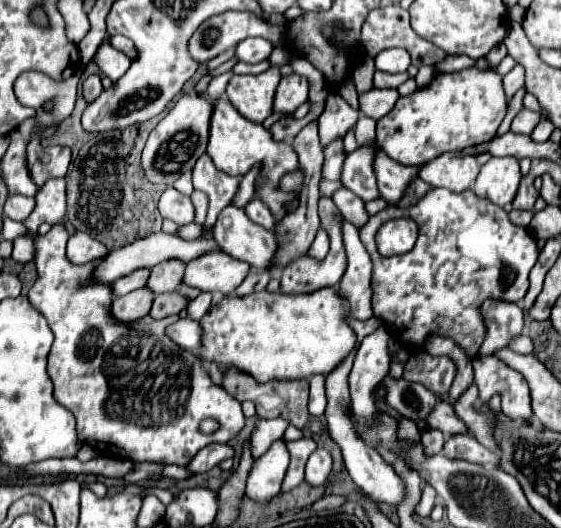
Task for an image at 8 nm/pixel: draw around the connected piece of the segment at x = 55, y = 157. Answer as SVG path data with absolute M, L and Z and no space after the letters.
M31 142L27 148L27 170L31 180L41 188L51 178L65 178L71 166L71 148L55 146L43 148L39 142Z

